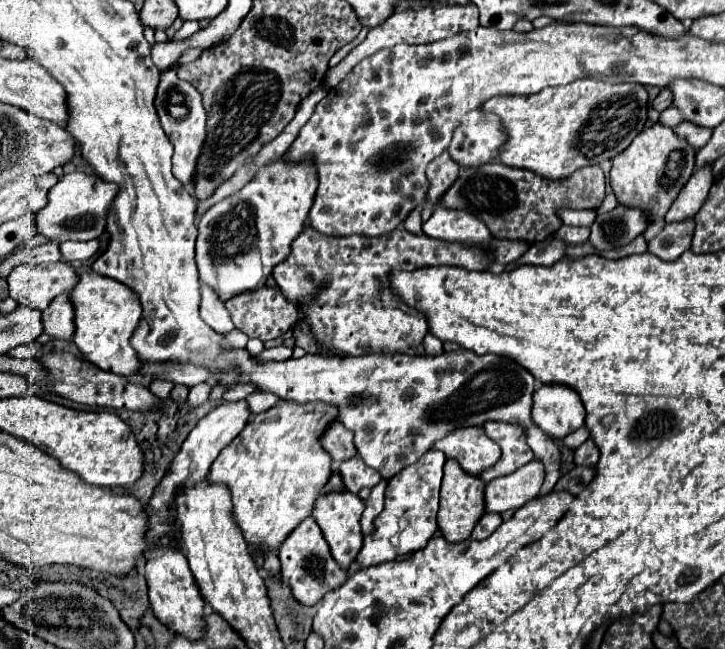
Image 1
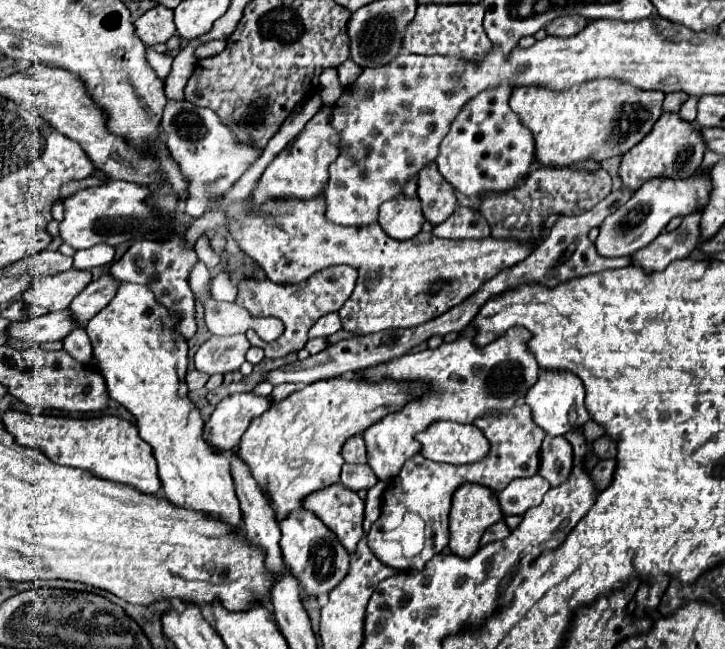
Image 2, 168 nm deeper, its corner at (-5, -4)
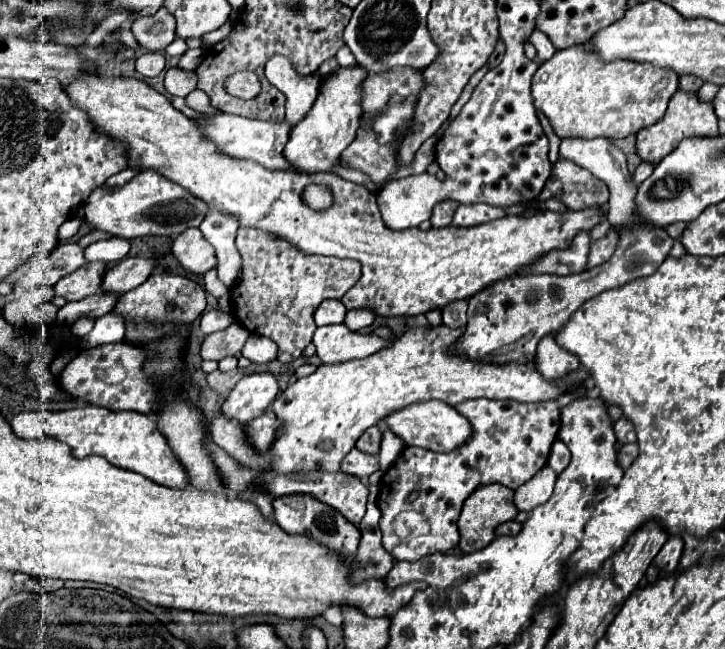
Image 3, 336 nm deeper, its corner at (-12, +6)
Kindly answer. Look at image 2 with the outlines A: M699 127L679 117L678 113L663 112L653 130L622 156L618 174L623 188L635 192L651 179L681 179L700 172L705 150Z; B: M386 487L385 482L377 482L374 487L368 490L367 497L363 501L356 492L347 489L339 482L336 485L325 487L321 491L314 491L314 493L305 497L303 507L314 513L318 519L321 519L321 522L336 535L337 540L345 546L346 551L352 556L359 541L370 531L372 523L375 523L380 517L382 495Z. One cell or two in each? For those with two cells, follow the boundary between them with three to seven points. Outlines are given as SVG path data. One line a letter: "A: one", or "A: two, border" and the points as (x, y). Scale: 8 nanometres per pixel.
A: one
B: two, border (364, 501), (361, 526), (365, 534)

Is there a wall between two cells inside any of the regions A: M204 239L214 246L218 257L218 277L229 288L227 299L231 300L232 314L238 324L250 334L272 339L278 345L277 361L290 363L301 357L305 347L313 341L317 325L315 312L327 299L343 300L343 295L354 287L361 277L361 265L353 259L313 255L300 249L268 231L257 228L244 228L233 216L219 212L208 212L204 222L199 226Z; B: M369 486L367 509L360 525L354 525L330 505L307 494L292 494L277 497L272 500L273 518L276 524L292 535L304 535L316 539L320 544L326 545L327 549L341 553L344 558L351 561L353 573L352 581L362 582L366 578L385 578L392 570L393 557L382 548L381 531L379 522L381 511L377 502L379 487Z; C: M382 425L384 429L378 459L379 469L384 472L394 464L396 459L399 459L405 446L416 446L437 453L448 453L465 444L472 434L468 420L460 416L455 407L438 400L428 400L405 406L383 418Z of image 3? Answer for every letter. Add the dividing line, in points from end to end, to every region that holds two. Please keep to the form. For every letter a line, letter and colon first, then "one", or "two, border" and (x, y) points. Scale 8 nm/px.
A: two, border (239, 226), (235, 234), (234, 243), (241, 260), (240, 273), (234, 284), (229, 288)
B: two, border (357, 525), (360, 537), (352, 561)
C: two, border (384, 429), (386, 428), (395, 434), (405, 445)

